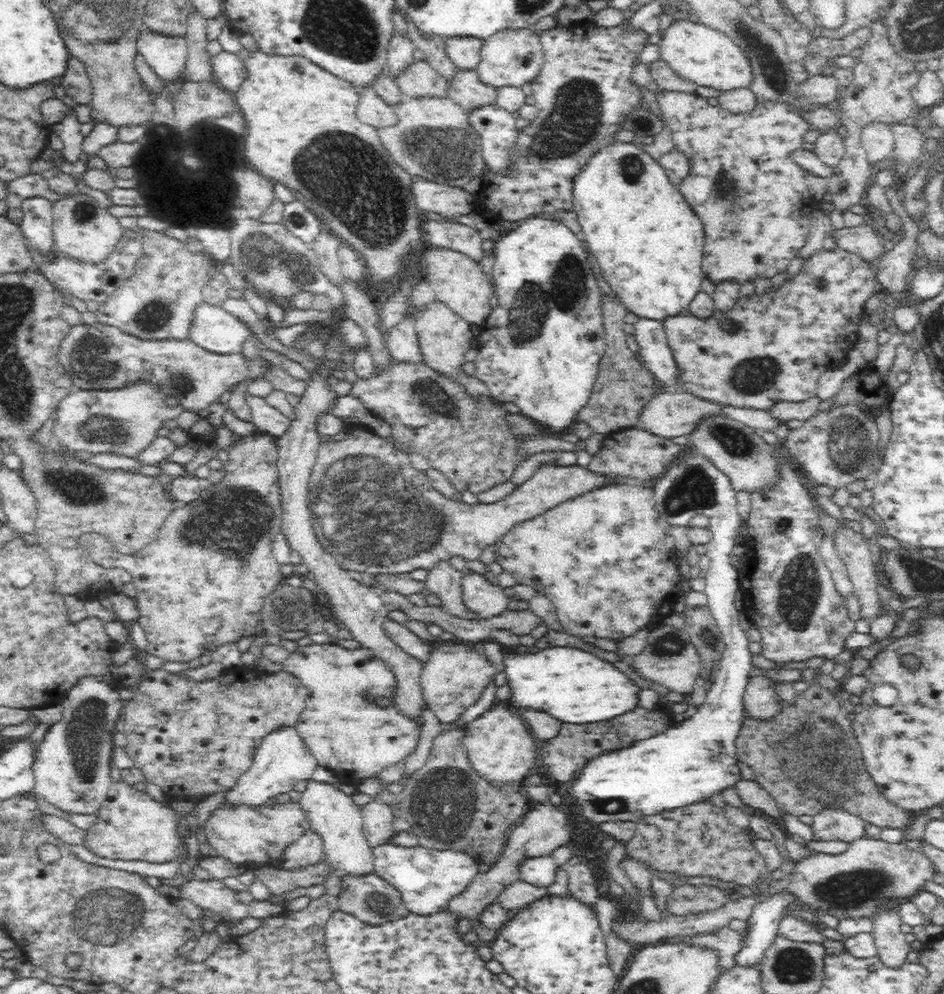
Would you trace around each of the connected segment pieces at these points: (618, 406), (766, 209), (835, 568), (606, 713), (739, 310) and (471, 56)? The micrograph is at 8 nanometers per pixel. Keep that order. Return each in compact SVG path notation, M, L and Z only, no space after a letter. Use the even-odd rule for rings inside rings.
M604 295L604 304L602 304L602 310L604 310L604 332L606 332L606 350L602 356L597 372L597 378L593 384L592 392L589 396L588 402L577 412L577 420L584 422L590 427L594 434L600 434L605 436L612 432L618 432L628 428L637 428L639 426L639 412L644 405L654 398L656 395L656 384L654 384L653 375L643 365L643 362L639 359L636 353L633 353L625 342L626 334L624 333L624 318L628 312L625 305L622 302L614 302L611 298Z
M656 92L654 94L654 100L656 100L657 107L662 110L662 118L667 126L669 126L673 132L673 144L674 148L682 153L686 154L689 159L691 167L690 175L684 178L684 181L678 186L681 189L681 193L685 196L688 204L694 209L694 212L700 217L700 220L704 222L705 243L703 246L703 259L701 262L704 275L713 283L723 280L736 280L740 284L746 281L755 281L759 278L770 278L776 274L780 274L788 268L788 264L792 262L792 258L796 258L798 250L806 246L806 240L804 236L808 236L809 223L806 226L802 226L802 220L800 218L800 226L798 226L798 220L796 218L784 218L782 212L792 206L792 214L794 210L800 210L802 206L806 206L806 202L802 200L792 200L792 194L802 194L800 188L806 187L806 172L802 171L796 163L790 161L790 153L793 150L802 148L804 142L803 136L808 130L810 130L809 123L806 122L789 103L772 102L765 100L763 103L759 103L752 112L744 114L734 114L722 107L710 106L702 96L697 93L684 93L684 92Z
M824 535L819 554L831 573L831 579L836 586L836 590L838 590L844 598L849 598L853 594L854 587L852 582L850 582L850 578L848 578L846 564L840 554L838 554L832 537Z
M568 646L541 650L540 654L526 653L504 654L504 671L510 686L511 694L508 702L516 708L530 707L546 710L556 716L560 722L572 724L600 723L632 712L640 707L642 688L622 670L618 670L612 662L582 648Z
M834 248L834 250L820 250L804 261L804 264L798 274L794 278L786 279L784 284L773 290L772 287L766 290L764 294L753 294L749 296L738 295L733 299L734 306L730 310L716 310L710 317L696 317L688 313L683 313L678 316L668 316L662 320L666 336L668 337L668 344L675 354L675 362L680 367L680 375L684 379L684 391L692 395L696 395L708 401L716 403L728 404L736 408L747 408L756 410L767 410L773 404L784 401L804 401L806 399L813 399L815 396L815 388L817 382L822 378L823 372L828 370L840 368L846 359L846 355L852 348L855 348L858 342L858 335L856 330L864 318L863 313L864 304L866 300L875 293L877 278L871 263L866 259L846 252L841 248Z
M450 36L445 38L445 52L456 67L472 70L479 64L482 44L483 40L474 36Z

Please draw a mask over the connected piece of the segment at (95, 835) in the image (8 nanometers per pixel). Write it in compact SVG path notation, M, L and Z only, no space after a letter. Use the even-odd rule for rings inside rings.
M117 779L117 782L111 783L110 793L96 814L97 819L86 830L86 839L82 842L98 858L144 860L162 864L178 860L186 854L184 842L177 836L178 813L169 803L158 802L148 793L139 792L125 781Z

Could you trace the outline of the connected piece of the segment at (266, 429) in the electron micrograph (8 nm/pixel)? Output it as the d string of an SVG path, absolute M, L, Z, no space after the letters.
M250 394L246 396L246 402L251 408L252 422L260 433L277 441L288 432L291 420L282 415L277 408L268 405L265 398Z

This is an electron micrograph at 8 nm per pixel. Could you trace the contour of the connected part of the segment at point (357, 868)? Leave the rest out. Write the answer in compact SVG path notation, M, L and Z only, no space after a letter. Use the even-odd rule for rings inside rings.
M309 779L307 784L299 802L308 819L309 830L315 832L322 841L322 863L327 869L326 876L317 882L322 883L329 898L337 898L344 894L346 878L368 876L375 872L373 846L363 831L366 819L361 815L359 806L354 803L352 796L344 794L334 784L314 779Z

